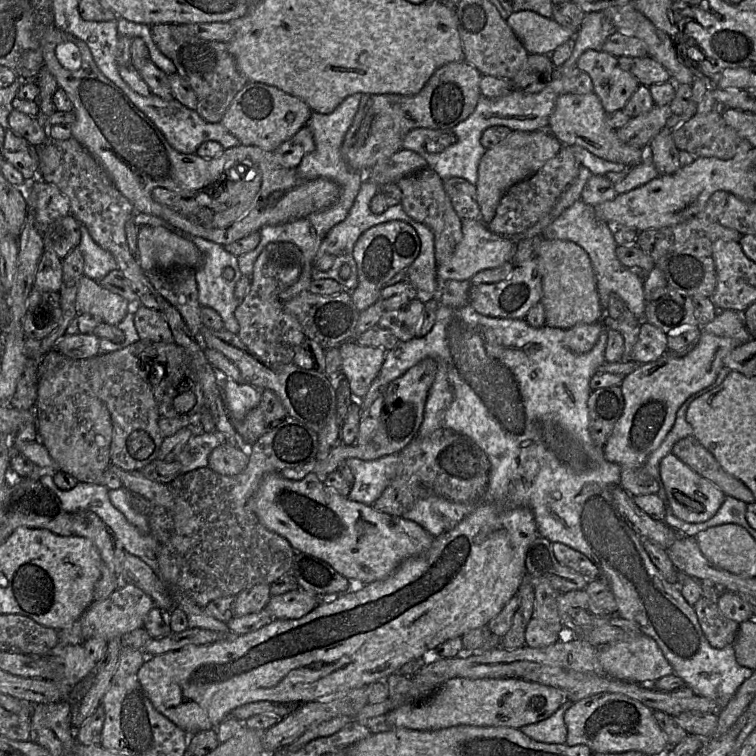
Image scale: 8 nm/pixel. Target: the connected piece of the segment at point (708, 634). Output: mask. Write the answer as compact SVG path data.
M700 581L702 595L693 605L700 627L709 644L717 649L725 648L735 642L739 623L724 617L718 608L721 587L710 581Z

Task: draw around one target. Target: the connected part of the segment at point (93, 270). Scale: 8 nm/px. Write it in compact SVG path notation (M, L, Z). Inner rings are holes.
M81 224L80 252L83 256L83 275L96 282L102 280L113 270L118 270L118 264L108 251L102 249L91 237L88 230Z

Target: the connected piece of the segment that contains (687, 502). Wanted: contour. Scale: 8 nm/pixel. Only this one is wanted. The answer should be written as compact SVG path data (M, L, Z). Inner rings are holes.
M672 452L662 458L660 476L673 514L683 521L700 523L710 519L725 499L725 494L713 482L696 473Z

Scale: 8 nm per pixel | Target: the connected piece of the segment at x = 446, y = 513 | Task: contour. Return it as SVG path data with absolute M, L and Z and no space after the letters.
M430 495L418 499L402 517L417 523L435 537L454 528L474 507Z

